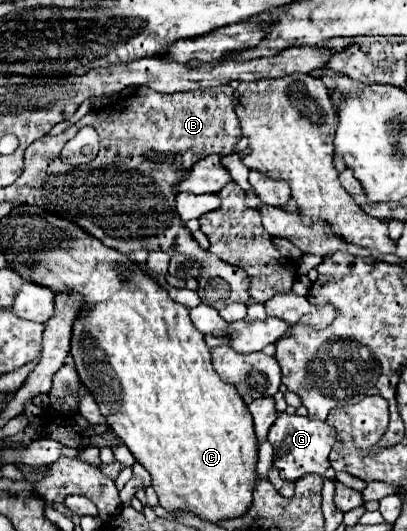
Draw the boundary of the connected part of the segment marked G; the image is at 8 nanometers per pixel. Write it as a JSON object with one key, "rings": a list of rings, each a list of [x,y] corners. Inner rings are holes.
{"rings":[[[278,412],[278,418],[268,432],[268,442],[274,446],[274,452],[276,452],[274,466],[278,468],[280,476],[284,480],[292,480],[292,482],[302,478],[304,474],[320,474],[322,476],[330,466],[328,454],[330,454],[330,448],[334,442],[334,434],[336,432],[326,422],[312,420],[308,416]]]}

